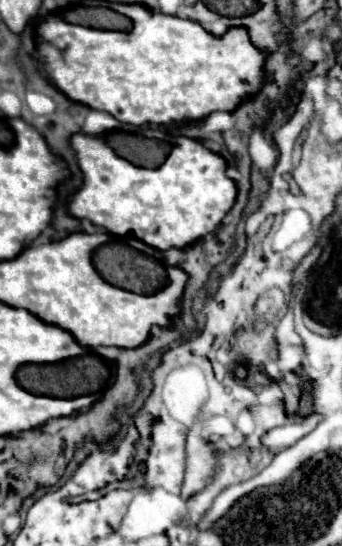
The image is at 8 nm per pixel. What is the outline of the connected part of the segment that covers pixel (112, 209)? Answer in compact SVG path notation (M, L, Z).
M82 132L70 138L70 146L76 152L78 166L82 170L82 186L68 196L66 210L74 218L86 218L94 226L102 226L110 234L116 236L134 236L144 244L168 250L168 248L184 248L198 238L204 238L208 232L214 232L226 212L232 208L236 200L236 184L226 176L226 160L210 150L206 150L198 140L186 136L174 136L172 152L168 154L166 162L156 170L146 170L132 166L124 158L116 156L100 138L86 136Z

